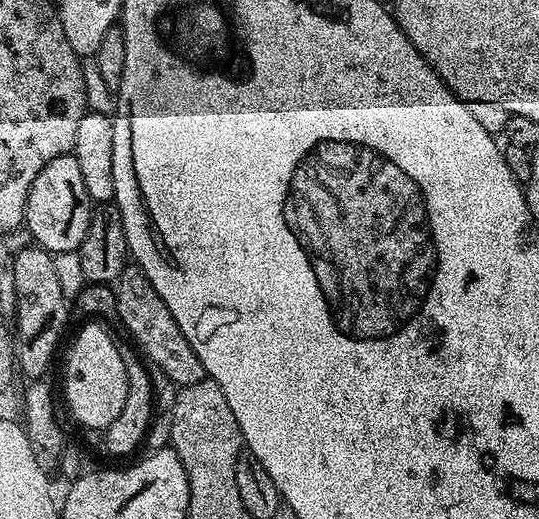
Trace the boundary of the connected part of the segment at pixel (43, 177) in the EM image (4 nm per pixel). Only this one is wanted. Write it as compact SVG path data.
M71 153L48 161L36 181L32 181L26 202L24 227L30 232L31 240L51 253L77 251L84 233L88 233L91 214L92 200L88 189L84 189L84 177L76 157Z

